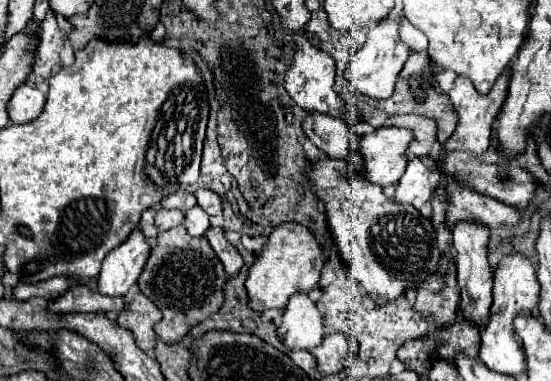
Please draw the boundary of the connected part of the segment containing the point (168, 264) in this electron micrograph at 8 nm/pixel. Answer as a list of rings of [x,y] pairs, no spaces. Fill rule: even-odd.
[[[183,226],[159,232],[157,246],[155,250],[151,250],[151,256],[139,276],[137,286],[155,302],[155,306],[163,314],[163,320],[155,326],[155,334],[165,344],[181,342],[191,328],[209,318],[209,314],[219,312],[223,304],[223,286],[227,282],[227,276],[235,278],[243,268],[243,258],[239,256],[237,248],[225,238],[221,228],[209,228],[207,240],[187,236],[187,230]]]

